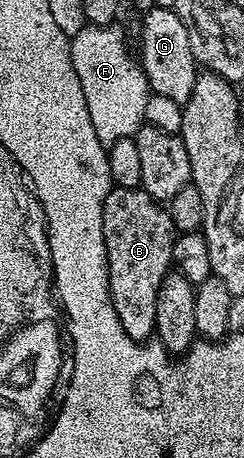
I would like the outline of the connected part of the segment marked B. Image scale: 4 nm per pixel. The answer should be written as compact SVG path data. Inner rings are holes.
M113 186L102 209L102 233L106 241L108 280L114 313L118 313L118 321L122 321L122 329L126 329L130 338L137 341L151 340L156 329L158 289L173 266L172 250L178 232L172 223L172 215L167 206L151 199L140 187Z

